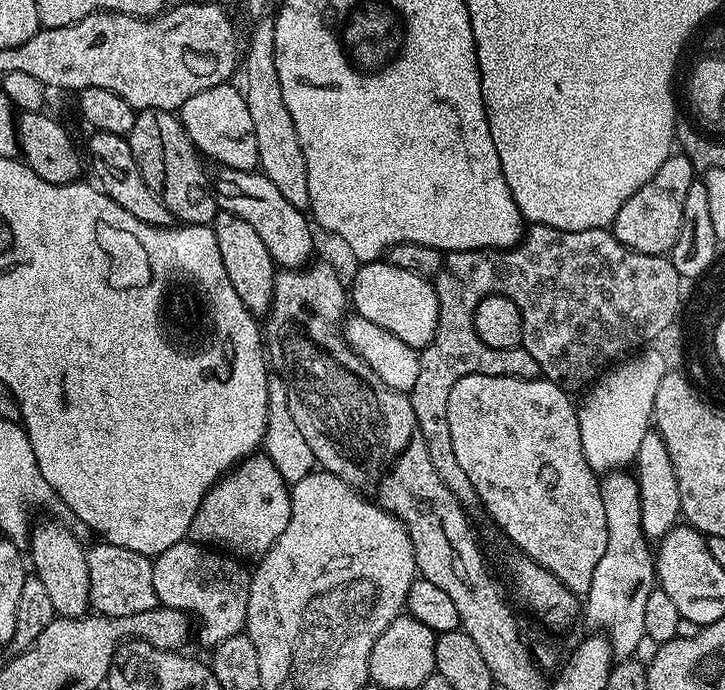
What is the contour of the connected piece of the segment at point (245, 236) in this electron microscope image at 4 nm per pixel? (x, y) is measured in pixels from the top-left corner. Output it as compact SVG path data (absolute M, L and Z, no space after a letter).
M217 211L211 226L213 235L218 238L222 266L226 266L226 274L230 277L230 291L242 298L242 306L249 308L253 316L267 316L268 307L272 305L274 278L278 271L278 265L270 258L270 250L266 250L260 235L244 219L238 218L238 214Z

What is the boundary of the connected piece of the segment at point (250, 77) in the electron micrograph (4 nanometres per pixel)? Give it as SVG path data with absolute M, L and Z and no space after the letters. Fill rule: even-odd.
M260 18L255 21L256 30L246 42L246 51L242 56L242 91L246 106L250 109L250 118L254 121L254 138L258 138L258 168L281 192L291 205L307 209L310 202L310 186L306 186L306 158L302 146L298 146L298 130L286 110L286 101L282 98L282 86L278 82L278 66L274 66L274 26L275 19Z

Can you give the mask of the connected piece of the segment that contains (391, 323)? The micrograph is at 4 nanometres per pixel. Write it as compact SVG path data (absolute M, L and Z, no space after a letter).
M364 262L359 267L352 284L350 280L350 304L355 315L374 322L374 326L382 326L382 330L390 330L390 334L394 334L394 338L402 338L406 346L423 350L435 338L438 326L438 298L433 281L423 280L407 270L398 270L398 266L390 266L387 262Z

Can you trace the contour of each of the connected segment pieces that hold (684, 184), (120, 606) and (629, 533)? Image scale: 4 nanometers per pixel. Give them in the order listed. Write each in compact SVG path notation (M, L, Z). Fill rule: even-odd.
M673 154L658 166L658 170L626 202L614 218L610 231L630 250L638 254L662 256L671 253L674 242L678 242L678 230L682 230L682 206L686 203L686 190L697 179L698 170L683 154Z
M96 542L93 548L87 549L88 565L90 566L90 590L92 591L91 607L101 616L129 616L142 614L142 610L157 607L158 601L154 594L154 570L149 557L138 554L134 550L126 550L122 546L114 546Z
M628 470L607 473L600 480L600 493L602 506L606 506L606 554L602 554L594 570L582 612L596 627L593 629L607 636L613 657L632 658L637 655L636 647L646 640L646 598L650 598L652 589L658 584L656 562L650 542L642 530L642 510L635 475Z

